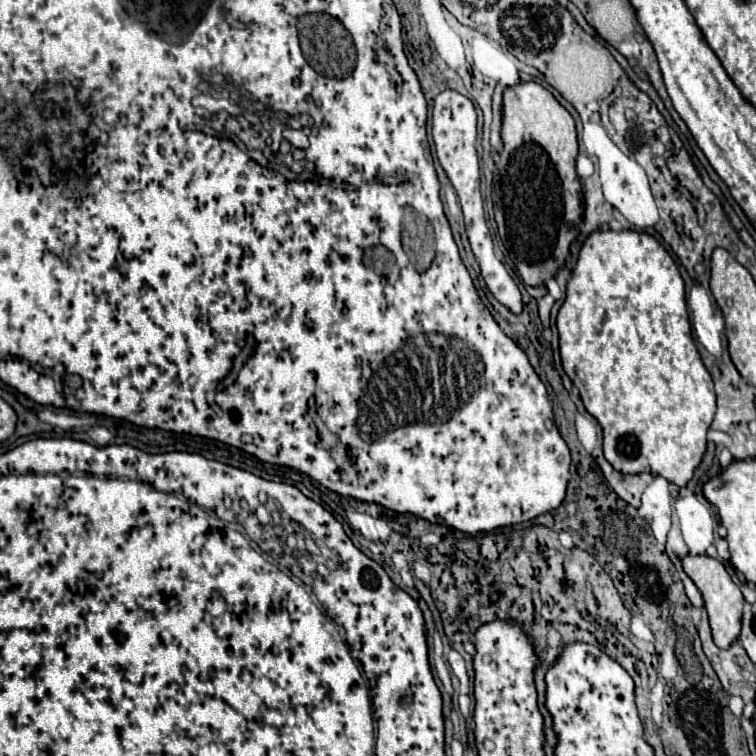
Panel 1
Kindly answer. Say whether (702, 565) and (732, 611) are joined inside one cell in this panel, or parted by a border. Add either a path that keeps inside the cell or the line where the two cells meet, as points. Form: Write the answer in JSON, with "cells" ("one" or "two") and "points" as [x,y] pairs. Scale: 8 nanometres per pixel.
{"cells":"one","points":[[709,591]]}

